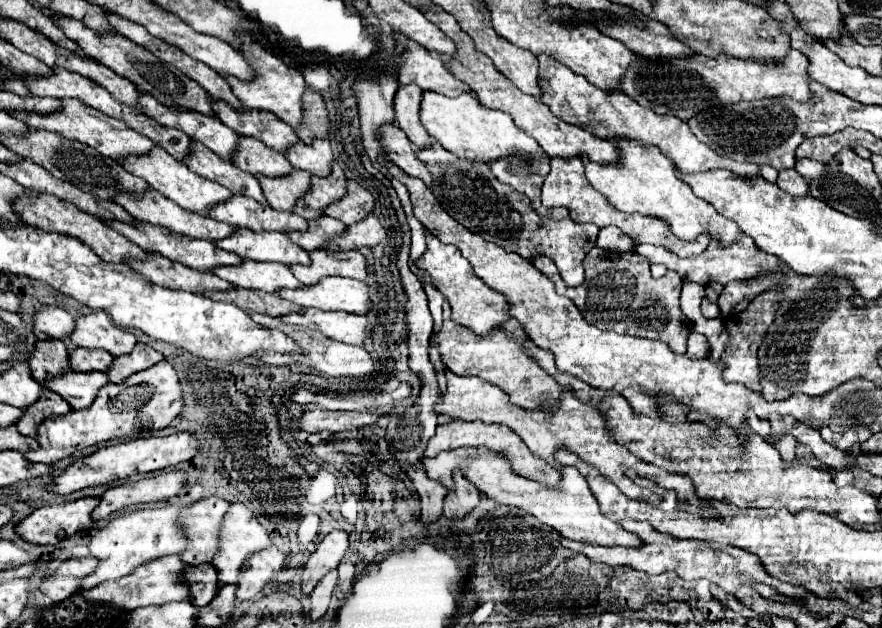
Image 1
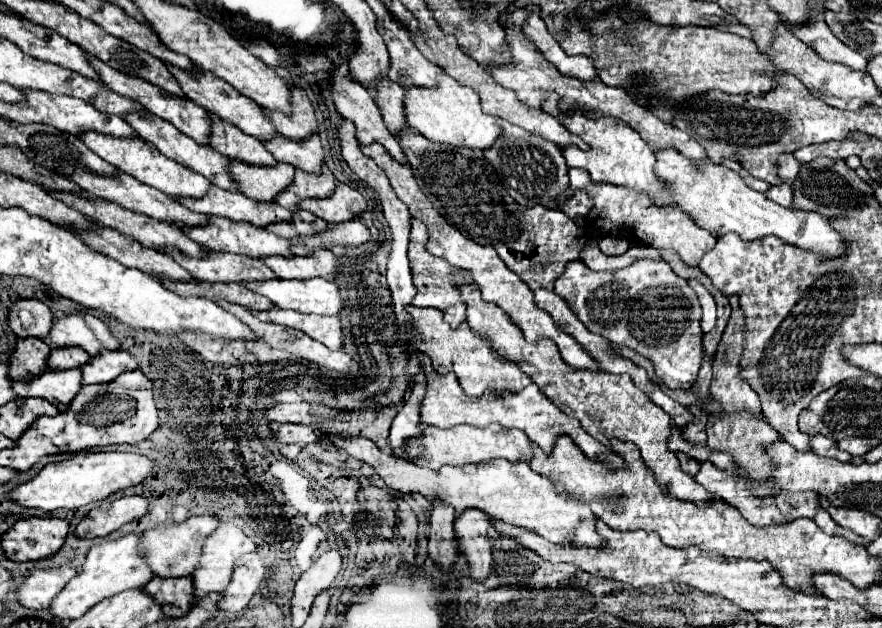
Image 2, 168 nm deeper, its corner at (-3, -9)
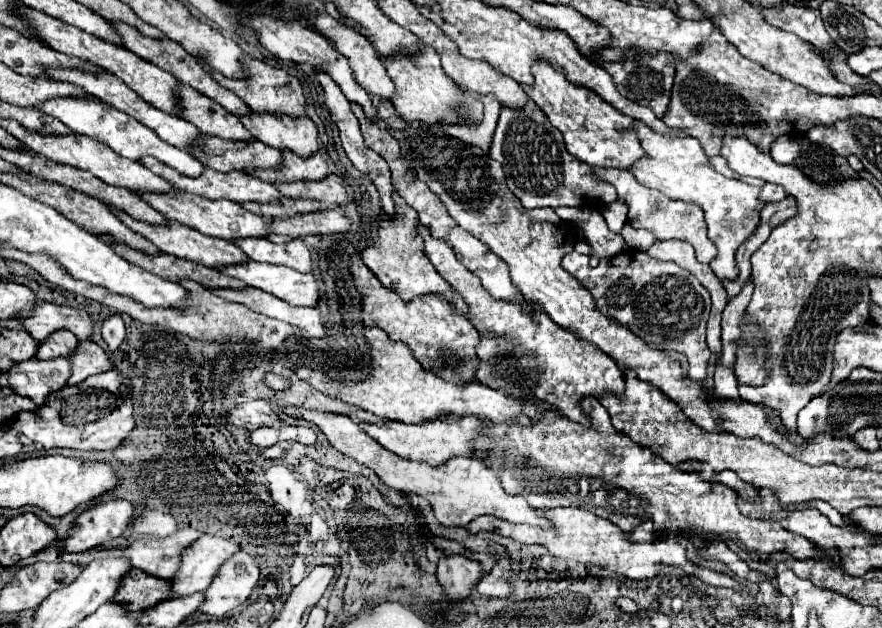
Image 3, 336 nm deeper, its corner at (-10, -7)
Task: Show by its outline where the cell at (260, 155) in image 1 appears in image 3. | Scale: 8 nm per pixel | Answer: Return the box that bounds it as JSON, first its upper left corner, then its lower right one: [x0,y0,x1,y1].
[182,86,254,142]

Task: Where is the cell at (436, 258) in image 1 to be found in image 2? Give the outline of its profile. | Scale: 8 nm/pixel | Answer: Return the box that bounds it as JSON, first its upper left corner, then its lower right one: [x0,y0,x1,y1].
[409,218,471,328]

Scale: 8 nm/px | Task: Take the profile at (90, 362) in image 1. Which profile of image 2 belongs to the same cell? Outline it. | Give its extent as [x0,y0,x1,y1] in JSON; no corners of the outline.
[47,348,91,370]

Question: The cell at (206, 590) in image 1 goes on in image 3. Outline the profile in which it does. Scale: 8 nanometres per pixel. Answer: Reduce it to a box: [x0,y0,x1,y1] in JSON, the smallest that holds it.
[114,570,172,610]

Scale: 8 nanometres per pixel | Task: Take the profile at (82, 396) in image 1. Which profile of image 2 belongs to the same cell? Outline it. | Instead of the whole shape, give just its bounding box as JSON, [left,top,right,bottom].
[11,368,81,412]

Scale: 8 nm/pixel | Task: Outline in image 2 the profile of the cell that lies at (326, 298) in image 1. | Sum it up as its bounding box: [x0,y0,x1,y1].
[245,278,345,316]

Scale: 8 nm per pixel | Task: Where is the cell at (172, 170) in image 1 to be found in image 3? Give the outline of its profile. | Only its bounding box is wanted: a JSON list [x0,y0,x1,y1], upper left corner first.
[42,98,204,178]

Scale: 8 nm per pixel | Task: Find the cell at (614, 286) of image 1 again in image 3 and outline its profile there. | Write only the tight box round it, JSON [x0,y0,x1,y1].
[562,250,710,382]

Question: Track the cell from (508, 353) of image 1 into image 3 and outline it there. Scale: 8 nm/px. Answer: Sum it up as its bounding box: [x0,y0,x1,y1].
[350,252,480,384]

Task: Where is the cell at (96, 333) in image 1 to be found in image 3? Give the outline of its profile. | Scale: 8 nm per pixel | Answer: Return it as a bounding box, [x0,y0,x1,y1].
[20,302,94,342]

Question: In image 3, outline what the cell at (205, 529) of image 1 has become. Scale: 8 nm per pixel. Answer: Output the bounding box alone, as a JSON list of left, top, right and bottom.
[124,528,202,580]

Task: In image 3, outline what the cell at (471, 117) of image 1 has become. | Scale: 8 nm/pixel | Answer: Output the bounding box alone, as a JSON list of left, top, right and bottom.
[382,46,484,126]

